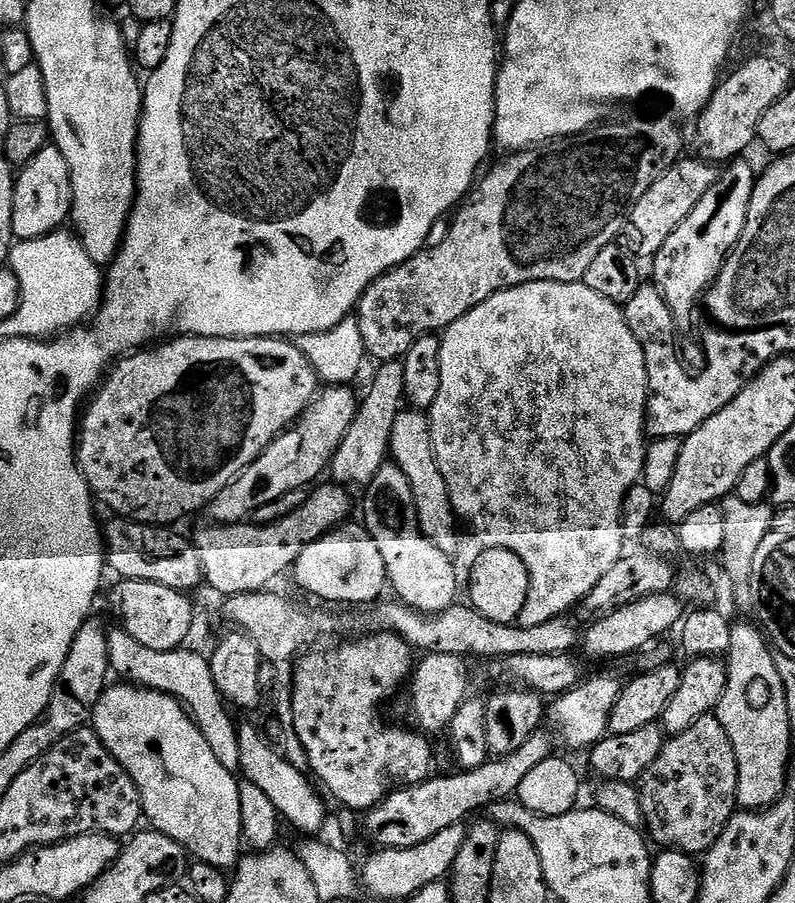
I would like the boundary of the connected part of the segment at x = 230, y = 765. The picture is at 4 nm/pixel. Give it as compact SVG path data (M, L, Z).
M123 626L109 627L107 629L108 636L108 661L113 670L120 675L125 681L131 682L133 685L146 688L154 692L167 692L169 696L176 697L181 704L185 705L187 711L194 717L196 724L202 730L202 734L206 736L206 741L210 742L214 752L218 756L218 760L228 768L232 773L239 773L240 767L240 738L238 735L237 721L232 721L232 716L227 712L226 701L221 696L214 678L212 677L212 665L209 657L199 656L196 652L187 652L187 647L181 646L174 649L173 652L163 652L162 650L150 650L150 646L142 646L142 642L138 642L138 638L134 638L128 633Z

